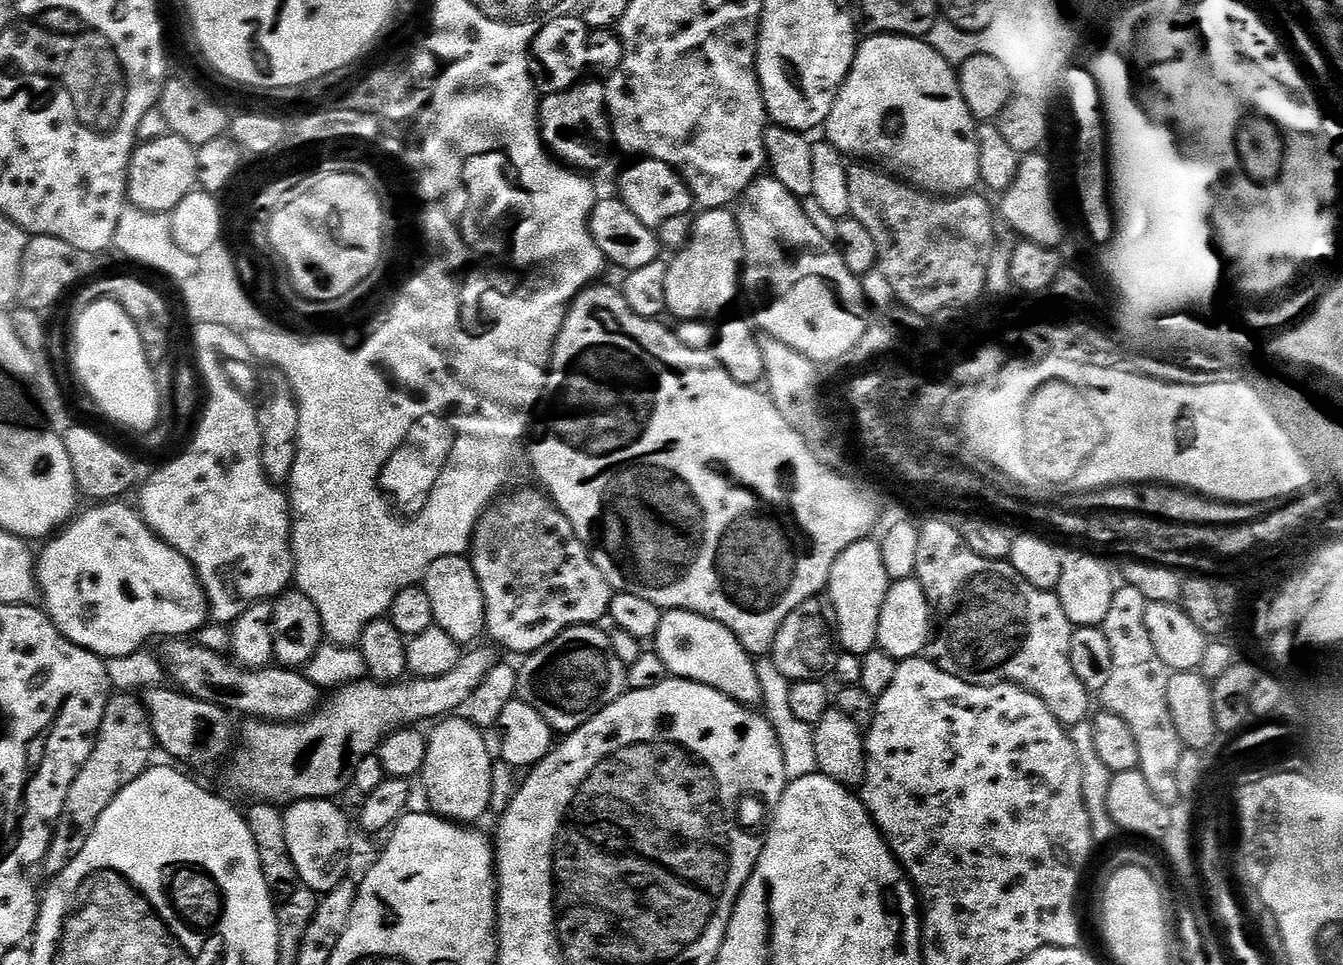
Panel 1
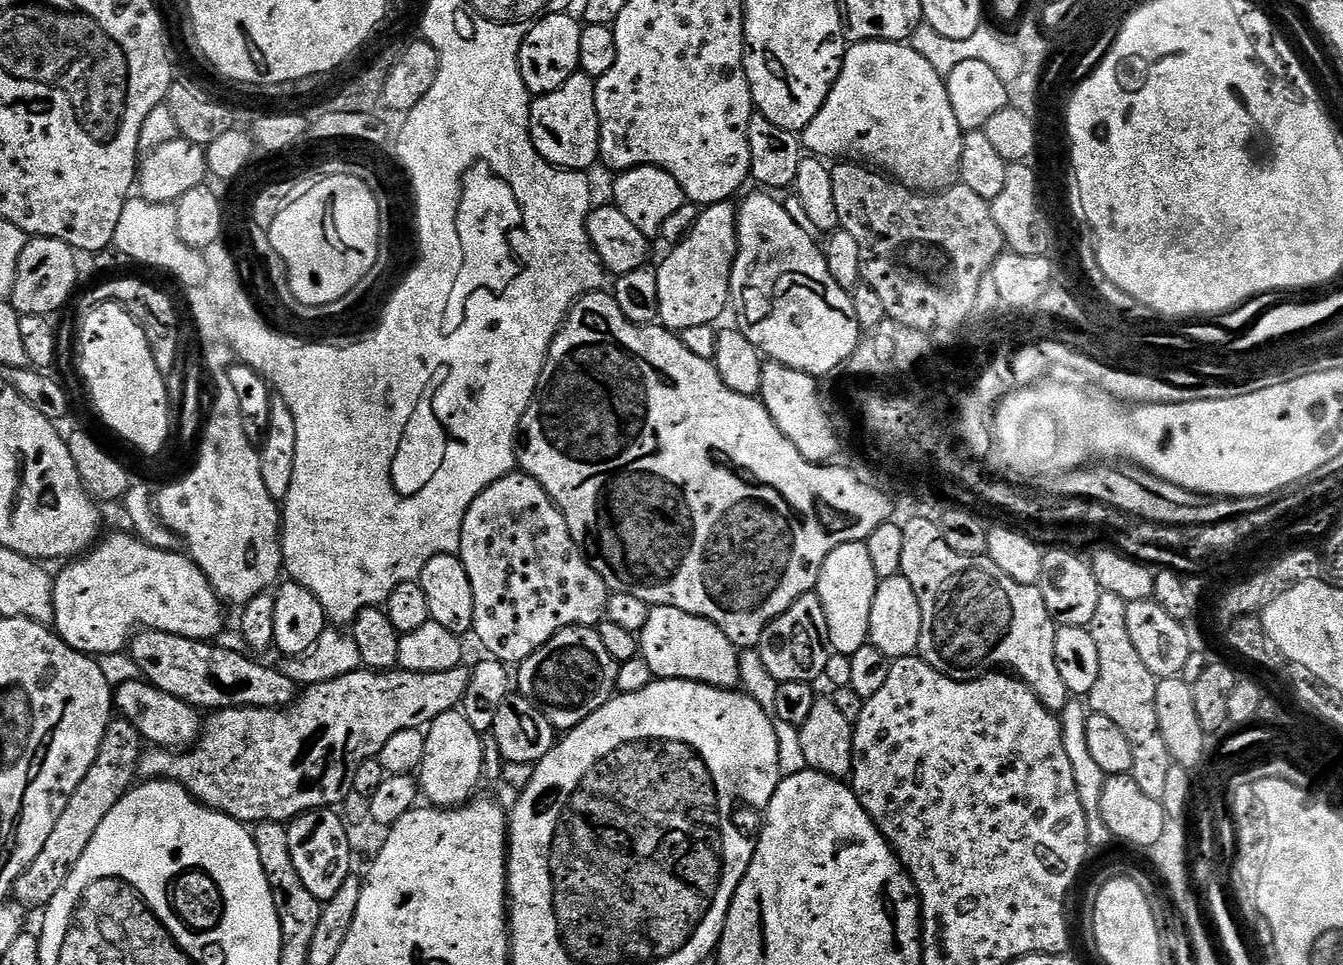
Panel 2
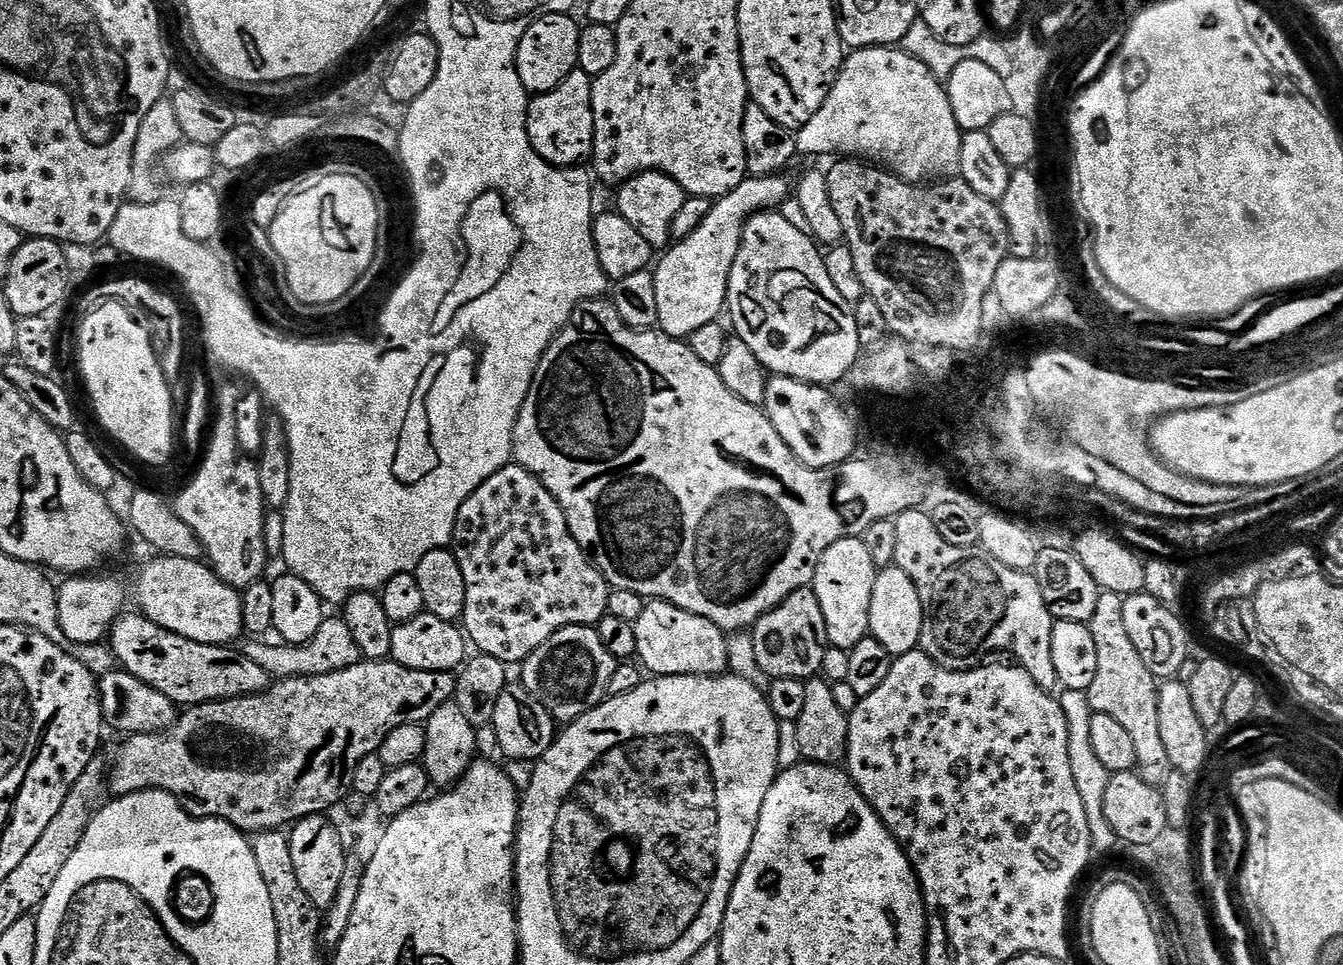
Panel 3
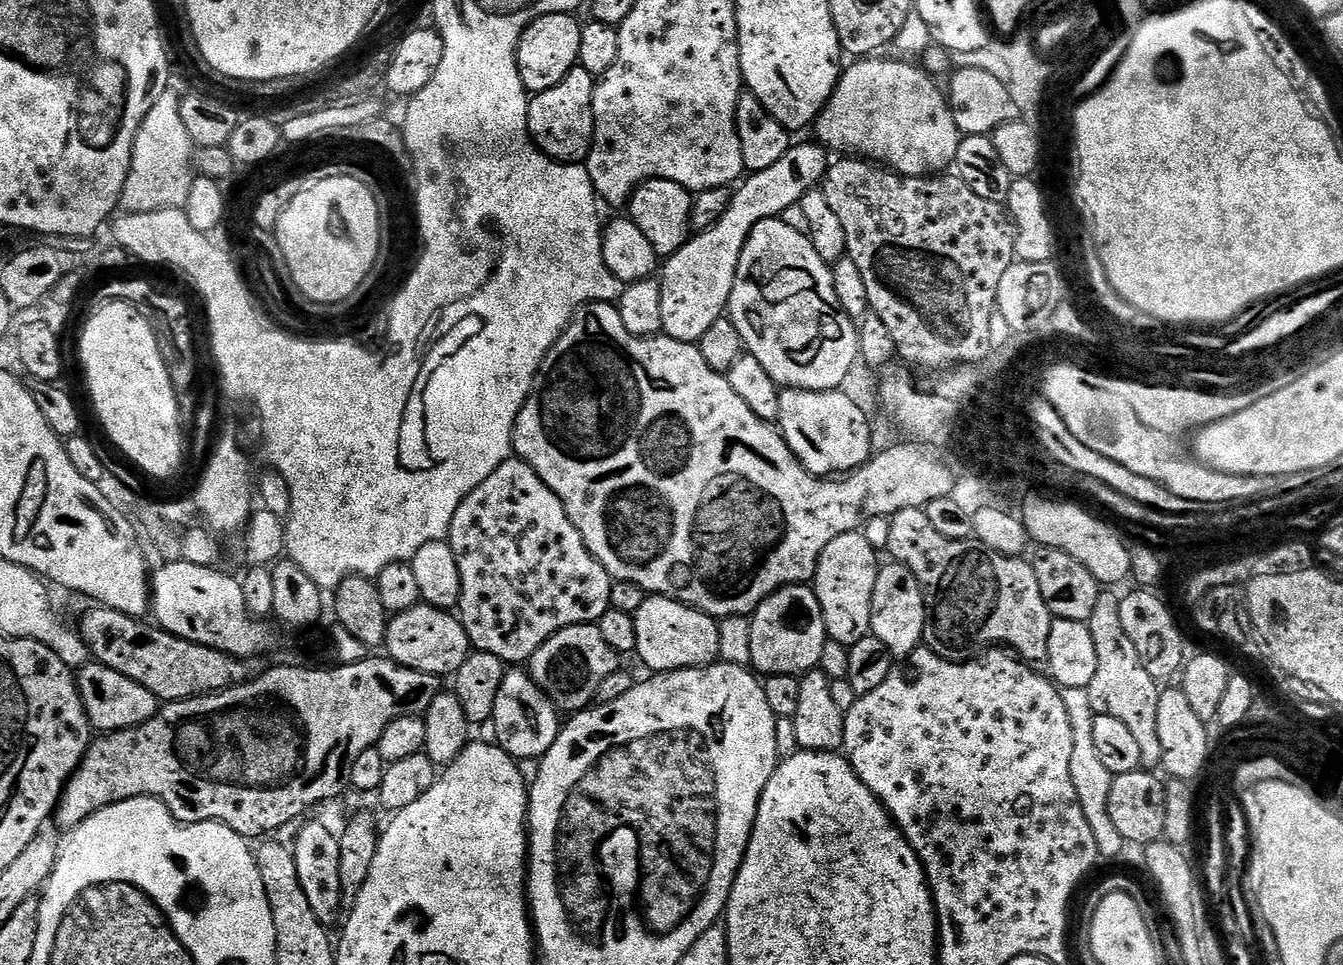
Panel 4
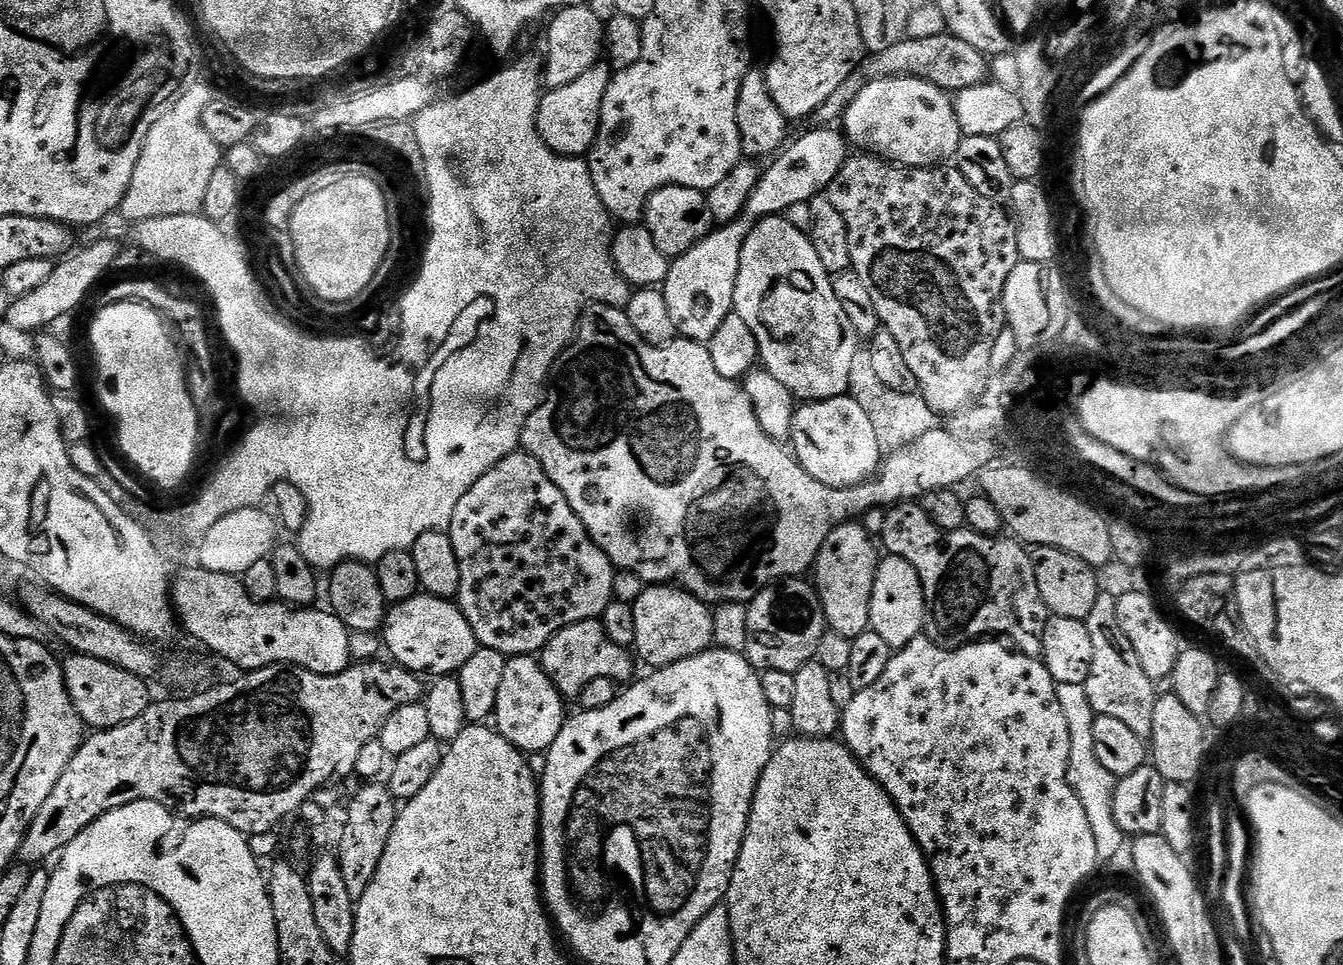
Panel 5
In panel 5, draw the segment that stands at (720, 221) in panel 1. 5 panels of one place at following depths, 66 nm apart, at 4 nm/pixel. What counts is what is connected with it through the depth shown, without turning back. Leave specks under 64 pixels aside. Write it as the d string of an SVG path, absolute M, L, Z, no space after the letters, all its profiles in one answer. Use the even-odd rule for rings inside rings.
M816 126L813 129L813 132L798 137L796 141L793 139L767 165L769 168L765 167L761 171L758 186L754 186L743 210L743 215L749 216L752 222L767 220L770 216L780 216L792 206L808 204L816 196L827 193L838 170L842 170L845 160L849 159L850 145L839 131L831 127ZM733 222L713 227L709 236L708 233L701 235L689 252L669 263L668 277L664 280L662 291L673 329L683 339L707 342L712 339L718 326L722 326L725 318L733 315L740 255L753 229L751 223L744 223Z

